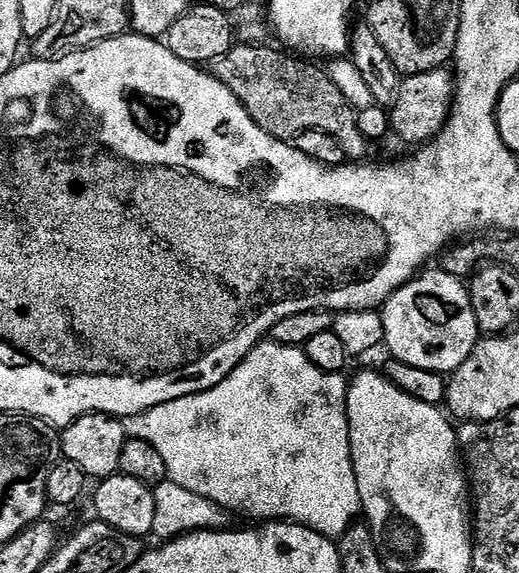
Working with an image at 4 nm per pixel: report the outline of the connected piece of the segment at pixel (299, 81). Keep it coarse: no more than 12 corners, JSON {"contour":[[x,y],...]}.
{"contour":[[235,44],[212,63],[271,136],[318,130],[371,148],[328,73]]}

